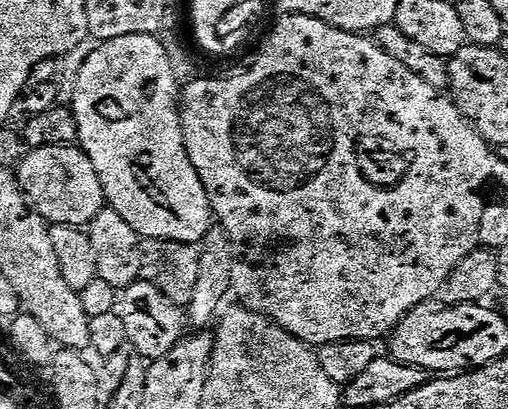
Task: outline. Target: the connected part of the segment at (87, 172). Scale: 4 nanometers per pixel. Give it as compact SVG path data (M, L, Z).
M78 145L28 149L27 155L19 161L17 177L31 209L51 226L69 224L86 228L91 225L93 216L105 208L97 168L93 168L89 156Z

